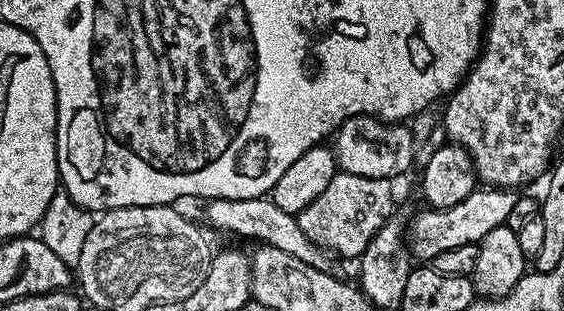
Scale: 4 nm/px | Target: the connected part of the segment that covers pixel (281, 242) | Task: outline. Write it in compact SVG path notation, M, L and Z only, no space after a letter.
M266 196L251 200L215 198L206 206L209 207L205 210L205 218L215 229L227 230L231 234L238 234L241 238L258 238L256 240L258 243L279 248L279 252L287 252L287 256L295 260L303 260L303 264L311 268L328 274L334 273L334 255L324 250L323 247L316 246L311 240L307 240L307 235L303 232L303 228L299 228L296 217L283 212L283 208L279 208L279 204L275 204L272 197Z

